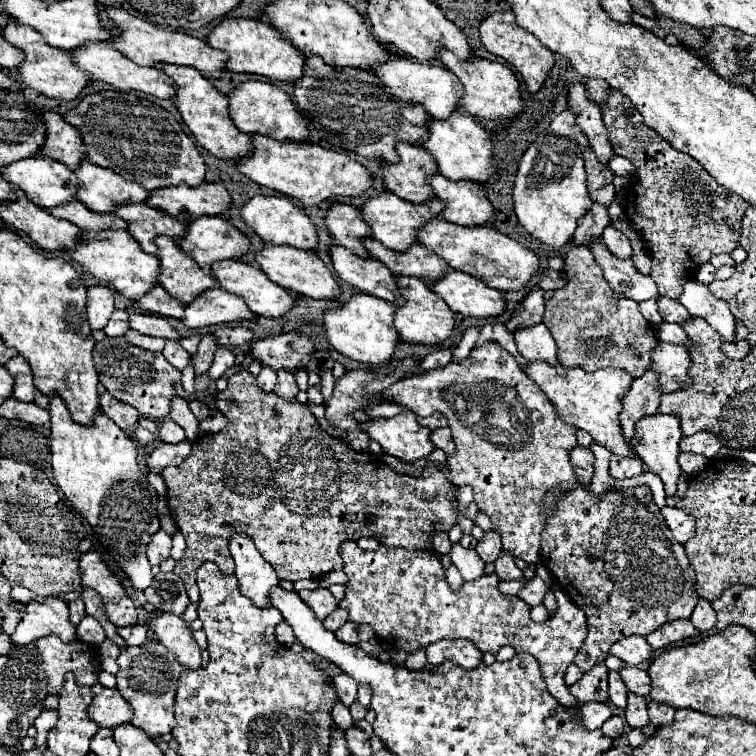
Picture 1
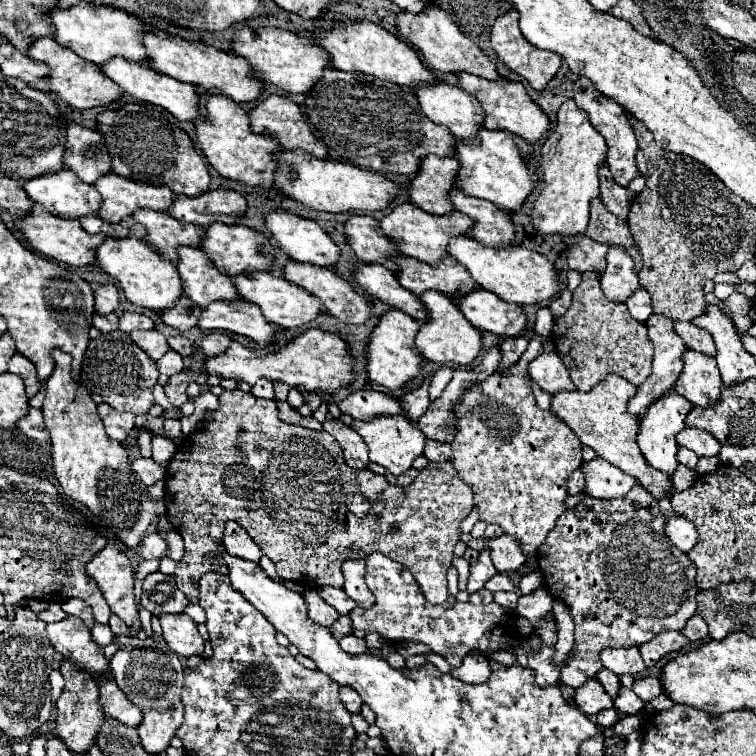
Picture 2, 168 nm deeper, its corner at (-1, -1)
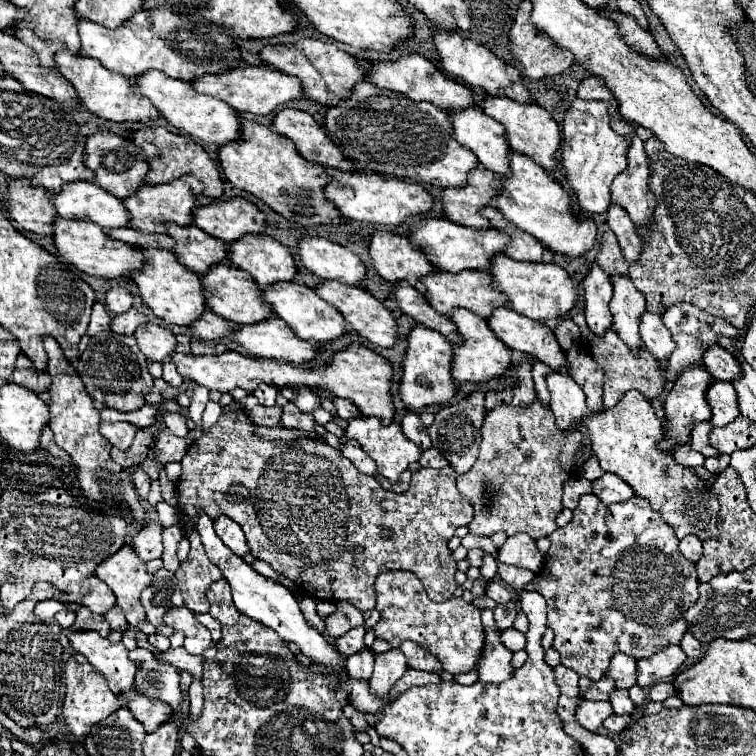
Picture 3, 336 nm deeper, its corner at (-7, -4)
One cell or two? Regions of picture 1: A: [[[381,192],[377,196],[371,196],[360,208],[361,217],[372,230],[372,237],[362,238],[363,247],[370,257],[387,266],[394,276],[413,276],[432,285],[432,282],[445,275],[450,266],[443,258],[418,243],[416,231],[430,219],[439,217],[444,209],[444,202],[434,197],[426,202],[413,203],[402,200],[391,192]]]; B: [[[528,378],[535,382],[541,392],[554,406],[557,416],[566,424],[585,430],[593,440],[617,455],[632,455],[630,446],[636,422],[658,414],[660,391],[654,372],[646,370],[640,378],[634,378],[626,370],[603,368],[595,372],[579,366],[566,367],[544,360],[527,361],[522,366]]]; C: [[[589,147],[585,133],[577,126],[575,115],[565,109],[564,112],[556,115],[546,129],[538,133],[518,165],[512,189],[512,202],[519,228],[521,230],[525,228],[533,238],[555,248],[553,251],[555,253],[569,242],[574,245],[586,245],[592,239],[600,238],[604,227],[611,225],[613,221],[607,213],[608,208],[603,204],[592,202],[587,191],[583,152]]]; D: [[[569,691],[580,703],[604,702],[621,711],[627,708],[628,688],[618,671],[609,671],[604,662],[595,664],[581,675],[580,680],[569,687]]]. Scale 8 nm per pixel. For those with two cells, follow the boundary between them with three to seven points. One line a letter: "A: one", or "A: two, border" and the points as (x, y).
A: two, border (372, 237), (378, 239), (386, 247), (398, 251), (408, 248), (414, 242), (417, 243)
B: two, border (634, 379), (620, 397), (621, 408), (617, 415), (622, 436), (629, 443)
C: two, border (592, 202), (576, 225), (572, 238), (573, 242)
D: two, border (610, 671), (607, 674), (609, 702)

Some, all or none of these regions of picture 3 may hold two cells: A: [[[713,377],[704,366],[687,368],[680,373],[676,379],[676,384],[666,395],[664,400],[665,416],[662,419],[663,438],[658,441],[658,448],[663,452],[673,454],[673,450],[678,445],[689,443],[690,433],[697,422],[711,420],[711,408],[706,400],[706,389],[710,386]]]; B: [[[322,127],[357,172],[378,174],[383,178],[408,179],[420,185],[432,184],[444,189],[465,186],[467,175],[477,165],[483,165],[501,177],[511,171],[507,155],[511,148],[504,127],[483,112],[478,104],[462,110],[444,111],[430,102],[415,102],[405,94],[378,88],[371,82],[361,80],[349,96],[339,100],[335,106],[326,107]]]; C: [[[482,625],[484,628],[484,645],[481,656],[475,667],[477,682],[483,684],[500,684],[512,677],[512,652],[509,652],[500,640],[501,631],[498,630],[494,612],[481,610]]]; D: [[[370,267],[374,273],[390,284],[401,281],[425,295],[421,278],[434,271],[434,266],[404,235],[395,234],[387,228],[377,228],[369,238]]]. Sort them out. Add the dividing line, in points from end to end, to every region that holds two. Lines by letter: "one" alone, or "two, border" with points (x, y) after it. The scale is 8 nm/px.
A: one
B: two, border (447, 111), (446, 113), (452, 125), (453, 137), (474, 154), (479, 164)
C: one
D: one

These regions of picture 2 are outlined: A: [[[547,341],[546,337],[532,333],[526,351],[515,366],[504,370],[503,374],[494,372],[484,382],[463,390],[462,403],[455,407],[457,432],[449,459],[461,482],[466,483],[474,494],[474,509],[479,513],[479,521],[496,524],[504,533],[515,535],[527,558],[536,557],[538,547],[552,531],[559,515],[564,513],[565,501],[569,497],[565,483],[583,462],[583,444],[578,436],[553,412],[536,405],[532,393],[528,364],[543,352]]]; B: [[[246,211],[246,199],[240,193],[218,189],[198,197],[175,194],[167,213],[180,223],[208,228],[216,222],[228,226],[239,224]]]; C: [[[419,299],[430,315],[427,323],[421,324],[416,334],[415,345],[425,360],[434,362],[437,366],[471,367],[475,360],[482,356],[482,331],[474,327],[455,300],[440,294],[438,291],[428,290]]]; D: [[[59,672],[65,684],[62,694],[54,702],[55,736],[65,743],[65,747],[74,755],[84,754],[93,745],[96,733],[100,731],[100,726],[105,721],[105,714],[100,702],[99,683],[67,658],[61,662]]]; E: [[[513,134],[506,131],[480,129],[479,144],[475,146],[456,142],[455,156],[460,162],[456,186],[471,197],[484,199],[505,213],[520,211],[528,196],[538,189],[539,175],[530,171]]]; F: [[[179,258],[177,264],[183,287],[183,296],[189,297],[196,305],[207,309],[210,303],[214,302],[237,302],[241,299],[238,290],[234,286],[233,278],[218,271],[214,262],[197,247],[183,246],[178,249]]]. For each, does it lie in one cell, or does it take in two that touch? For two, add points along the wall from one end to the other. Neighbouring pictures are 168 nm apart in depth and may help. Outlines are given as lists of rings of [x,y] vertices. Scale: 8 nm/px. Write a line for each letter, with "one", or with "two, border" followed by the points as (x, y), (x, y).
A: one
B: one
C: one
D: one
E: one
F: one

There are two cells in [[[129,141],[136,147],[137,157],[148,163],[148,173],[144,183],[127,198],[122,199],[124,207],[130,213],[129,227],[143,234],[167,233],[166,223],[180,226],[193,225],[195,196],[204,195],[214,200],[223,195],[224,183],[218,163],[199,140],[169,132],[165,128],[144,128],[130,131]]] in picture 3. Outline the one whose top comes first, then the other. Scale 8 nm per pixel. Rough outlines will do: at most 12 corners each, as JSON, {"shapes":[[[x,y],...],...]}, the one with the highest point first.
{"shapes":[[[163,127],[129,133],[148,163],[144,183],[180,180],[195,196],[223,196],[204,144]],[[180,180],[142,183],[122,199],[129,227],[167,233],[166,223],[193,225],[197,206]]]}

